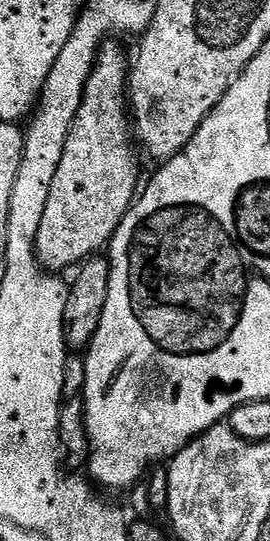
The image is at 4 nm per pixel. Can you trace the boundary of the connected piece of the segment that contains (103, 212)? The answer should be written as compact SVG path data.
M114 39L107 40L98 50L94 69L84 87L80 111L76 111L76 119L72 119L72 127L68 131L68 143L64 143L60 167L56 167L56 175L52 175L48 203L44 203L44 219L40 219L34 240L38 262L47 271L73 270L82 262L101 254L109 246L140 189L138 157L134 154L136 145L132 140L132 121L128 116L128 57L126 61L125 51L116 42Z

